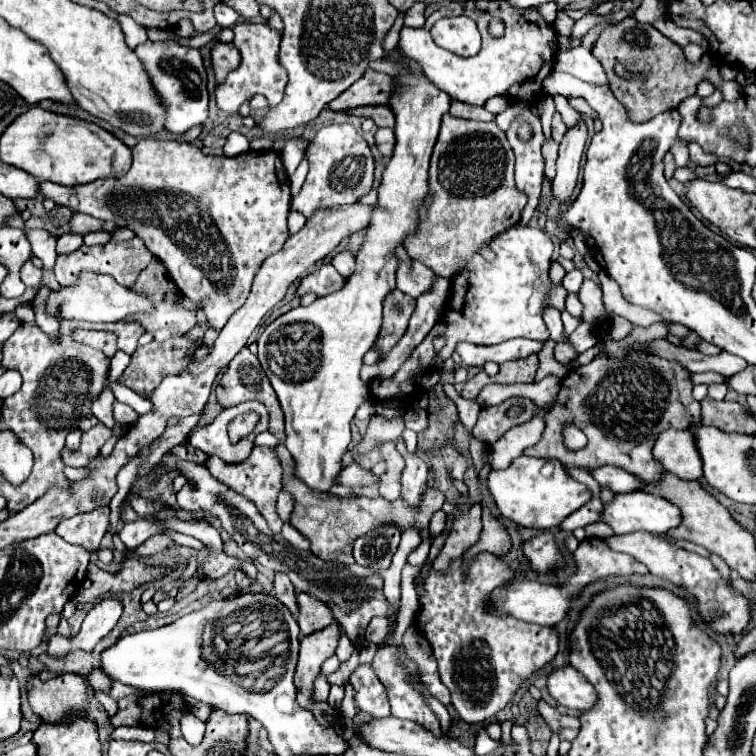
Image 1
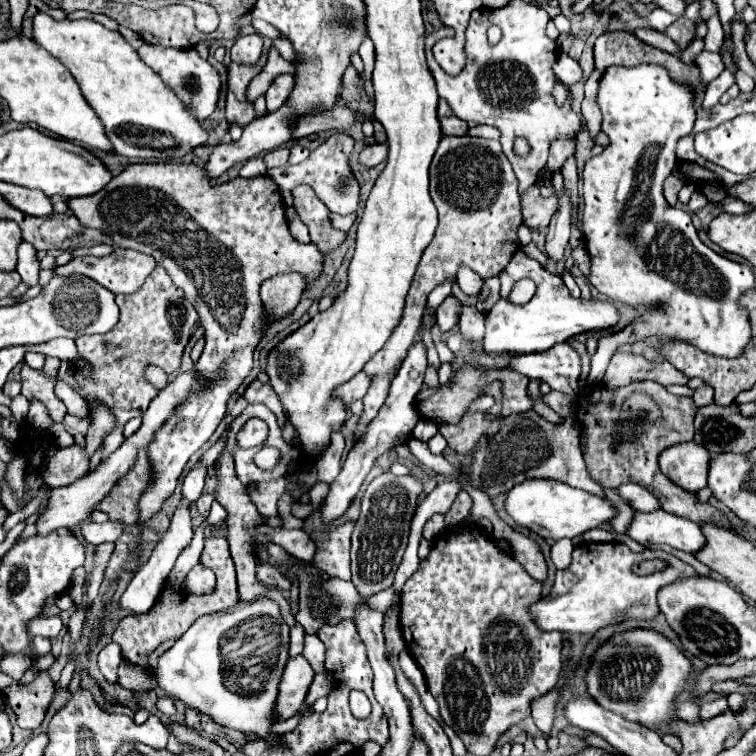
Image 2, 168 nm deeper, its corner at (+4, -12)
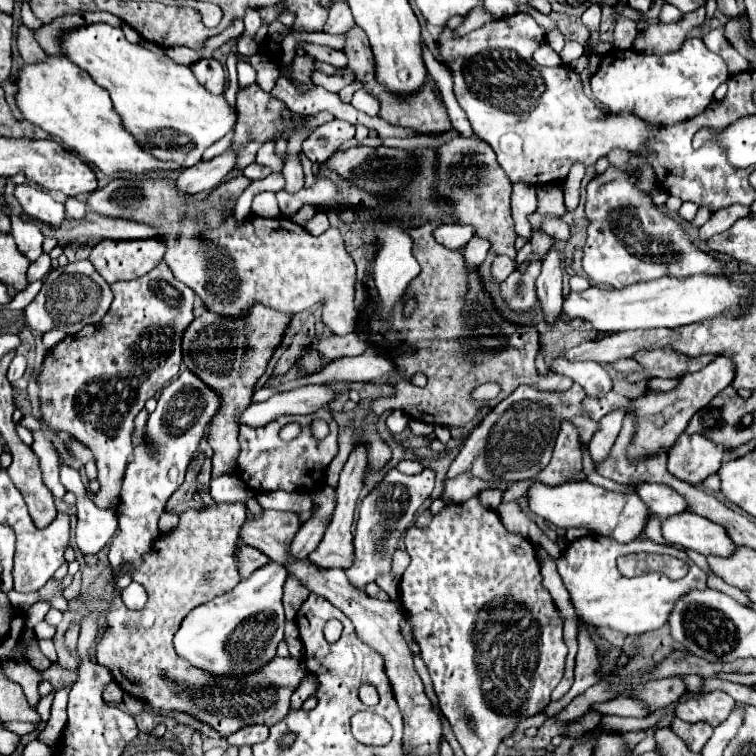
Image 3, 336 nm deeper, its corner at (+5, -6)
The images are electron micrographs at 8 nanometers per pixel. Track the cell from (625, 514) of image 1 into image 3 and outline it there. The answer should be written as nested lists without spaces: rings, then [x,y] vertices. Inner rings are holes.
[[[686,512],[686,514],[676,514],[676,516],[670,516],[662,522],[662,534],[668,542],[672,544],[680,544],[684,548],[692,548],[704,556],[722,556],[722,558],[728,558],[736,552],[736,544],[732,542],[732,538],[728,536],[728,532],[724,530],[724,526],[720,524],[714,524],[710,522],[708,518],[704,516],[698,516],[698,514],[692,514],[692,512]]]

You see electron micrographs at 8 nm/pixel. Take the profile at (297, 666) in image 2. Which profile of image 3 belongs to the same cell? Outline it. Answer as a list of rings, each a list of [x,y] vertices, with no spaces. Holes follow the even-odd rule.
[[[220,502],[220,504],[212,504],[200,510],[184,510],[180,514],[180,522],[166,534],[158,534],[152,540],[150,550],[142,556],[142,564],[134,570],[126,570],[126,574],[132,574],[132,580],[142,584],[146,594],[148,594],[148,602],[142,610],[128,610],[120,598],[122,590],[114,588],[114,596],[106,614],[106,628],[100,636],[100,640],[96,642],[96,660],[98,664],[106,666],[114,678],[114,682],[118,682],[118,686],[142,700],[144,704],[152,706],[154,710],[160,712],[184,712],[190,714],[192,718],[208,724],[210,728],[214,728],[220,736],[230,736],[234,732],[238,732],[244,726],[252,726],[252,724],[264,724],[264,726],[272,726],[276,722],[280,722],[290,708],[290,696],[292,692],[298,688],[300,680],[308,674],[306,666],[302,666],[302,658],[272,658],[266,666],[262,666],[256,672],[244,674],[242,678],[232,678],[232,676],[216,676],[210,674],[206,670],[194,668],[190,662],[186,662],[184,658],[180,658],[174,650],[172,638],[182,622],[182,614],[188,614],[192,608],[206,604],[208,600],[214,600],[216,596],[226,594],[228,590],[234,588],[236,582],[240,582],[236,564],[234,564],[234,550],[236,550],[236,542],[238,542],[238,522],[244,522],[246,518],[246,504],[244,502]]]

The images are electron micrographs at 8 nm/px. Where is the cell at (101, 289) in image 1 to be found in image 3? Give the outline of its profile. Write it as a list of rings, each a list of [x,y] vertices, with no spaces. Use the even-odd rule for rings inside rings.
[[[80,260],[64,268],[56,268],[48,274],[40,294],[26,306],[24,318],[32,330],[48,332],[58,328],[66,334],[76,334],[84,326],[100,322],[106,310],[110,308],[112,298],[114,296],[112,296],[110,284],[96,272],[94,264],[90,260]]]

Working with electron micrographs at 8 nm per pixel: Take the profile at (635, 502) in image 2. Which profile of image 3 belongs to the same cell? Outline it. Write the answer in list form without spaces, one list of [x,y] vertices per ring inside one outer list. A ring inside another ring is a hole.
[[[638,484],[636,492],[642,496],[642,500],[658,514],[660,518],[668,518],[674,514],[682,514],[688,510],[688,502],[684,496],[680,496],[676,490],[664,484]]]

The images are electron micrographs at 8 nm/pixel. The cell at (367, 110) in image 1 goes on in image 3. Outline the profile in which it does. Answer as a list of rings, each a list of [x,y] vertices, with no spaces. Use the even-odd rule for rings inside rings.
[[[252,84],[252,86],[248,86],[248,88],[238,92],[238,96],[236,96],[236,110],[238,110],[238,126],[234,130],[230,148],[236,154],[234,168],[238,168],[238,170],[244,170],[248,164],[254,162],[256,150],[262,146],[262,142],[266,142],[266,138],[272,138],[276,134],[276,128],[284,128],[284,118],[286,116],[290,116],[298,126],[302,124],[302,118],[298,114],[290,112],[284,106],[284,102],[280,102],[270,92],[264,92],[258,84]]]

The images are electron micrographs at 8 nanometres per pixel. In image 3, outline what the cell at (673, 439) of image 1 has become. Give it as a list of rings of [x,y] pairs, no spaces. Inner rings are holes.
[[[682,434],[674,448],[668,450],[668,472],[688,484],[700,484],[718,472],[726,448],[700,434]]]

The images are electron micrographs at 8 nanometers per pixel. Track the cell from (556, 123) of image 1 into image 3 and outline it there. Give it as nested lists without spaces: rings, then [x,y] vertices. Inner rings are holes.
[[[545,217],[541,224],[541,230],[552,238],[557,239],[557,241],[561,240],[565,242],[571,236],[568,224],[557,217]]]

